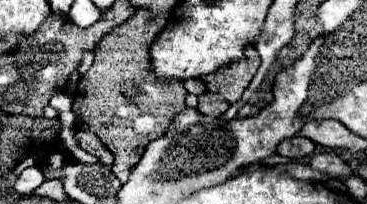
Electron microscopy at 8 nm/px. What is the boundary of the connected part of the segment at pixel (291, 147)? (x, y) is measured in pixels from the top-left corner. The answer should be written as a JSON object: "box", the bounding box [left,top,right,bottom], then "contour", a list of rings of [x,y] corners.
{"box":[278,135,316,159],"contour":[[[296,135],[296,137],[290,137],[278,145],[278,155],[290,157],[290,159],[302,159],[302,157],[312,155],[314,149],[316,149],[314,141],[302,137],[302,135]]]}

